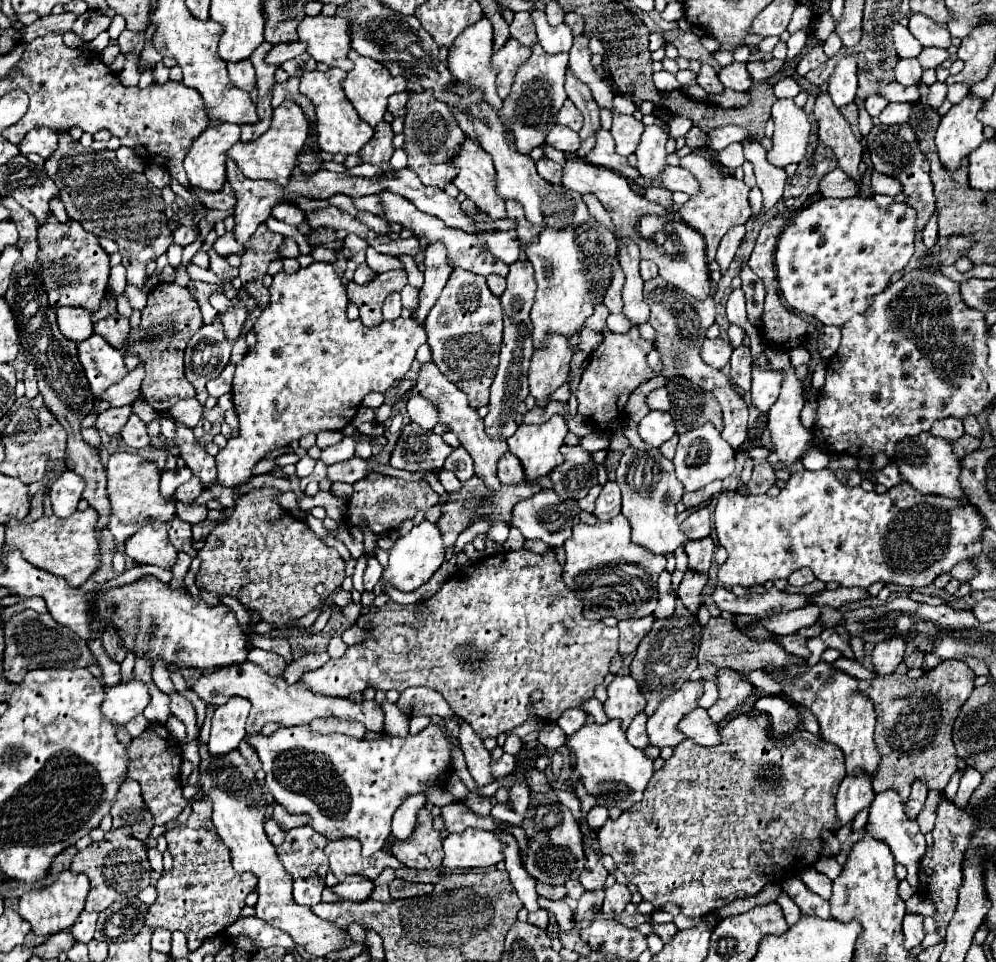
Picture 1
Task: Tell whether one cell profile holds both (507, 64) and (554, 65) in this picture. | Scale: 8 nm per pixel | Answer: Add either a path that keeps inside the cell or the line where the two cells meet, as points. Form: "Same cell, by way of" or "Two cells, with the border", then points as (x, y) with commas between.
Two cells, with the border (504, 101), (511, 93), (517, 70), (529, 60), (532, 49)

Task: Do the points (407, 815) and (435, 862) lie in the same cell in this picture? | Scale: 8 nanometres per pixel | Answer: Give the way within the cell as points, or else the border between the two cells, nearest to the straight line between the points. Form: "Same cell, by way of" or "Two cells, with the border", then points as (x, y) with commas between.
Two cells, with the border (393, 839), (408, 840), (410, 837), (412, 837), (412, 835), (415, 833), (418, 824), (418, 813), (420, 813), (424, 806)

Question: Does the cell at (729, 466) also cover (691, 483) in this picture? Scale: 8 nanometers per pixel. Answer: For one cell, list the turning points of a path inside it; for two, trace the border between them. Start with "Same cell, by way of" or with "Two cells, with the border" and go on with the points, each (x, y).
Same cell, by way of (710, 473)

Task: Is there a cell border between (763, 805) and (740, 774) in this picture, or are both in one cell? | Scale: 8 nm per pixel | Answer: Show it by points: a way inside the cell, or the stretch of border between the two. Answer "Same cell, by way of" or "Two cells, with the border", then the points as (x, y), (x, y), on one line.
Same cell, by way of (757, 786)

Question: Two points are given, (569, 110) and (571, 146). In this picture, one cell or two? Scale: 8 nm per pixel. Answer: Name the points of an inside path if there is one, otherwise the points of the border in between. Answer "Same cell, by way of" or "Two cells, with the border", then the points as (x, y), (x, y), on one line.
Two cells, with the border (556, 125), (567, 126), (567, 128), (571, 128), (571, 130), (574, 130), (575, 132), (579, 133)

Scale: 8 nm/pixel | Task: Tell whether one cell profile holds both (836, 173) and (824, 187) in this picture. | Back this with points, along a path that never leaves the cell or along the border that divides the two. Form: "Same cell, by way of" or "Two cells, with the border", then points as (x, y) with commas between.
Same cell, by way of (829, 180)

